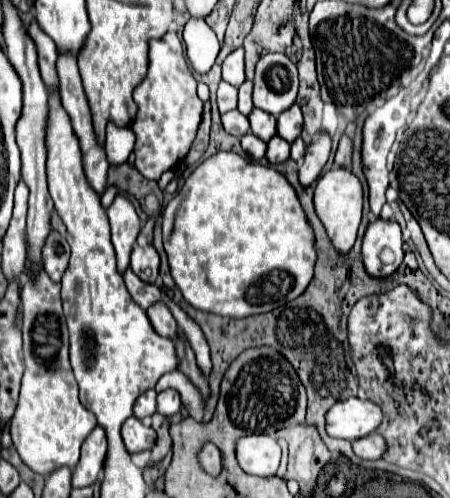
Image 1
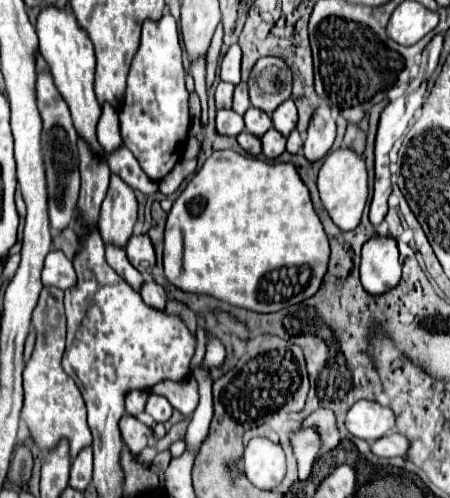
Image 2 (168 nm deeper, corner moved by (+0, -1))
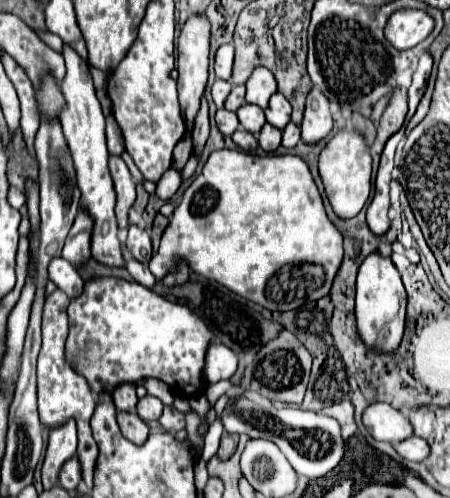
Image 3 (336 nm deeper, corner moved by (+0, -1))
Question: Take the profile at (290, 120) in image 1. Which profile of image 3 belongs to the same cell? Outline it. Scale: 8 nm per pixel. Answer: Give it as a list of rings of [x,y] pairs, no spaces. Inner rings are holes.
[[[273,94],[269,100],[269,108],[265,110],[267,122],[273,124],[275,128],[283,130],[291,122],[291,104],[283,94]]]

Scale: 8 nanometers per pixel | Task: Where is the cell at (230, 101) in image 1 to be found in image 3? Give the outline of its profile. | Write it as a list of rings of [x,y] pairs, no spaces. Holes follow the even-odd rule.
[[[215,80],[215,84],[211,86],[211,94],[213,94],[213,102],[217,104],[217,108],[223,108],[229,92],[231,92],[233,84],[225,82],[225,80]]]

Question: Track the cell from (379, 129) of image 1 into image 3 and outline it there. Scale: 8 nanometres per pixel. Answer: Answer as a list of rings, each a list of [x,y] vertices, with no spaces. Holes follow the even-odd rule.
[[[405,124],[401,126],[399,132],[395,132],[381,154],[381,162],[379,162],[379,170],[377,170],[377,178],[375,178],[375,196],[367,208],[367,224],[369,228],[379,236],[385,234],[389,230],[389,218],[387,218],[387,210],[389,210],[389,180],[391,180],[391,170],[393,170],[393,156],[395,156],[395,148],[401,140],[405,132]]]

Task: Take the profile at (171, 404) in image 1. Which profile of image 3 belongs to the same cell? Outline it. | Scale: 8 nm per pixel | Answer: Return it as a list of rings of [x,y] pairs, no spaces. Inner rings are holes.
[[[149,394],[145,398],[141,398],[139,404],[137,404],[137,414],[145,422],[159,420],[161,412],[163,412],[163,402],[159,398],[155,398],[155,396],[149,396]]]

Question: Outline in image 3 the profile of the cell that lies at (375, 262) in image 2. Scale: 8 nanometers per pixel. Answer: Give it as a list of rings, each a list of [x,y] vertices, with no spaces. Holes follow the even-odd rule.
[[[373,252],[369,258],[363,260],[357,274],[355,314],[363,342],[381,352],[395,350],[399,346],[405,328],[405,304],[407,304],[407,294],[393,260],[381,256],[379,252]]]

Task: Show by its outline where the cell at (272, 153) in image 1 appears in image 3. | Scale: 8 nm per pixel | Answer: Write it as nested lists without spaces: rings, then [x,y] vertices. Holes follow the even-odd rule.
[[[265,124],[261,134],[259,134],[259,146],[265,152],[275,152],[281,146],[281,130],[277,130],[271,124]]]

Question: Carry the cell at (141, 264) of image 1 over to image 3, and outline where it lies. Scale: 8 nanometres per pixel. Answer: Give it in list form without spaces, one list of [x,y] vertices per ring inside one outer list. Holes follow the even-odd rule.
[[[131,224],[125,246],[133,254],[135,260],[139,260],[141,264],[149,264],[149,260],[151,260],[151,238],[145,230]]]

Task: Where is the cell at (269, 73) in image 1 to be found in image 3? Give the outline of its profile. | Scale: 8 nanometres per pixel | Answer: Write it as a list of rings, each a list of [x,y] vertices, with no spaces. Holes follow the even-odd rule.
[[[257,66],[251,74],[251,78],[247,80],[245,100],[249,104],[255,104],[265,110],[269,106],[269,98],[275,92],[277,92],[277,80],[275,80],[273,72],[269,72],[269,68],[265,68],[265,66]]]

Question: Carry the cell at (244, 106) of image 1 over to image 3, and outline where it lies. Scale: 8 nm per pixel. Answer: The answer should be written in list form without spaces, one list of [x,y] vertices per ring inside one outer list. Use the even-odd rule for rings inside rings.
[[[235,86],[231,90],[231,94],[227,96],[227,102],[225,102],[225,108],[231,110],[231,112],[237,112],[243,104],[245,104],[245,86]]]

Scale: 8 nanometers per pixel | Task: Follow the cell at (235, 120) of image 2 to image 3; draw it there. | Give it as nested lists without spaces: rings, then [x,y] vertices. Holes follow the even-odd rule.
[[[217,110],[217,128],[225,134],[225,136],[231,136],[237,128],[239,128],[239,120],[237,120],[237,114],[229,112],[229,110]]]

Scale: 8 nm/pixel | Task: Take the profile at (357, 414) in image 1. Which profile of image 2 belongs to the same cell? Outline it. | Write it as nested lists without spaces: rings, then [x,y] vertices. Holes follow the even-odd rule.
[[[359,400],[347,412],[345,426],[357,438],[375,442],[395,428],[395,414],[391,408],[385,408],[379,402]]]

